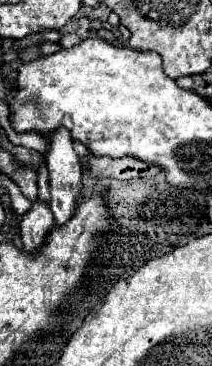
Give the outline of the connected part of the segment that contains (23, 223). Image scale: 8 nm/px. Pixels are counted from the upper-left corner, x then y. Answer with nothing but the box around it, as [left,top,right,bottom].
[20,199,54,251]

